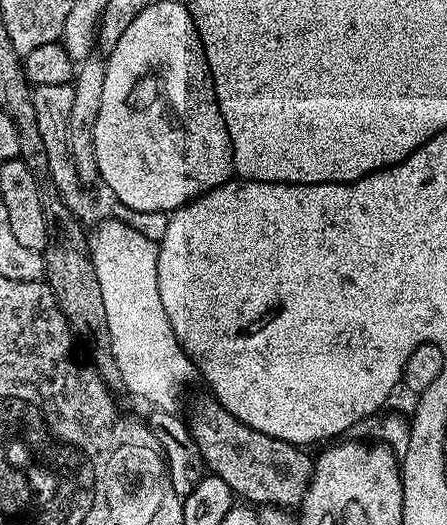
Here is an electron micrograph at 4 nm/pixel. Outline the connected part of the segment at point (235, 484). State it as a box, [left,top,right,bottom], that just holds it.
[188,398,314,509]

